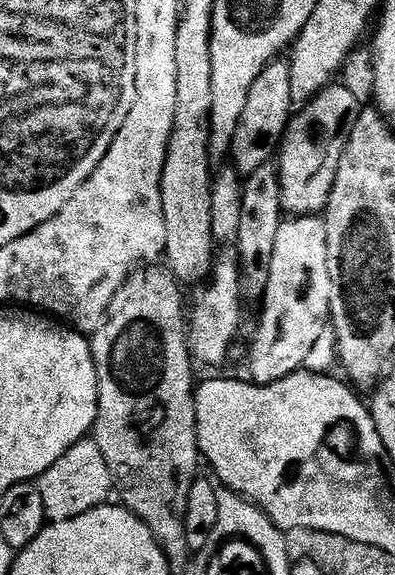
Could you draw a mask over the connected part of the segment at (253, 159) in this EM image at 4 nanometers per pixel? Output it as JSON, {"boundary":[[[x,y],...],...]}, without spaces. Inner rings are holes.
{"boundary":[[[275,60],[264,68],[247,92],[246,102],[243,104],[242,114],[236,125],[237,132],[233,140],[233,156],[235,168],[241,174],[258,173],[267,160],[271,148],[266,144],[278,145],[282,141],[287,125],[291,123],[295,107],[292,102],[291,72],[288,61]]]}

